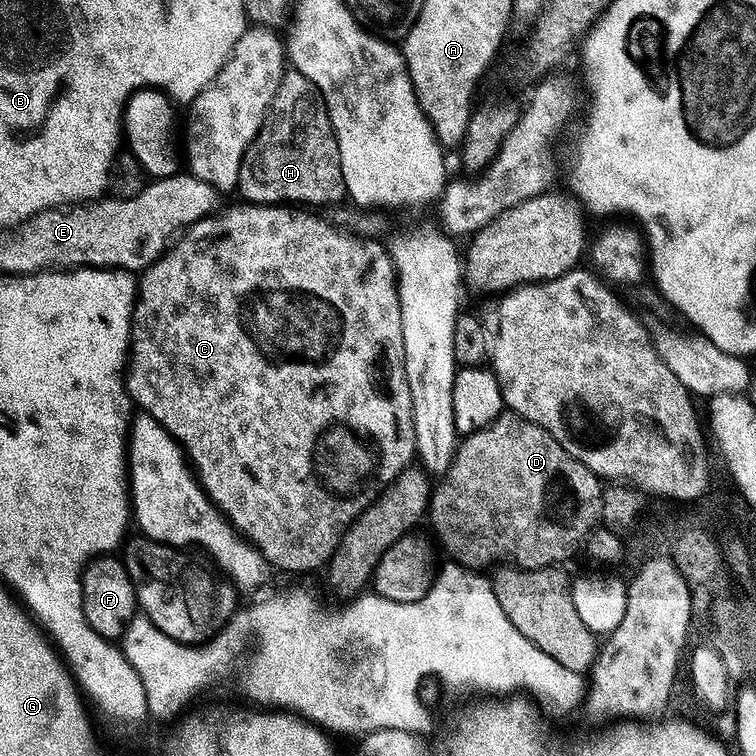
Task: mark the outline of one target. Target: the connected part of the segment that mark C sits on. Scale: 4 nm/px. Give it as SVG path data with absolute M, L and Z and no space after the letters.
M239 202L233 208L221 207L210 216L203 216L189 228L183 229L182 235L159 256L149 268L143 269L138 276L138 291L136 302L132 309L132 334L130 337L130 351L126 357L126 387L128 397L141 413L153 416L168 433L180 443L185 456L188 457L191 467L196 473L200 487L208 495L208 499L216 505L229 525L249 545L255 547L267 558L273 569L281 568L284 572L312 572L315 568L323 569L334 555L345 531L375 500L381 492L392 485L399 474L413 463L416 456L416 431L412 425L412 398L410 386L404 369L404 343L402 342L402 314L400 313L400 299L396 293L396 268L392 264L389 249L384 248L376 240L367 240L367 235L353 234L351 231L339 232L332 224L327 224L320 216L311 216L311 211L297 210L292 206L273 206L271 204L254 204Z

